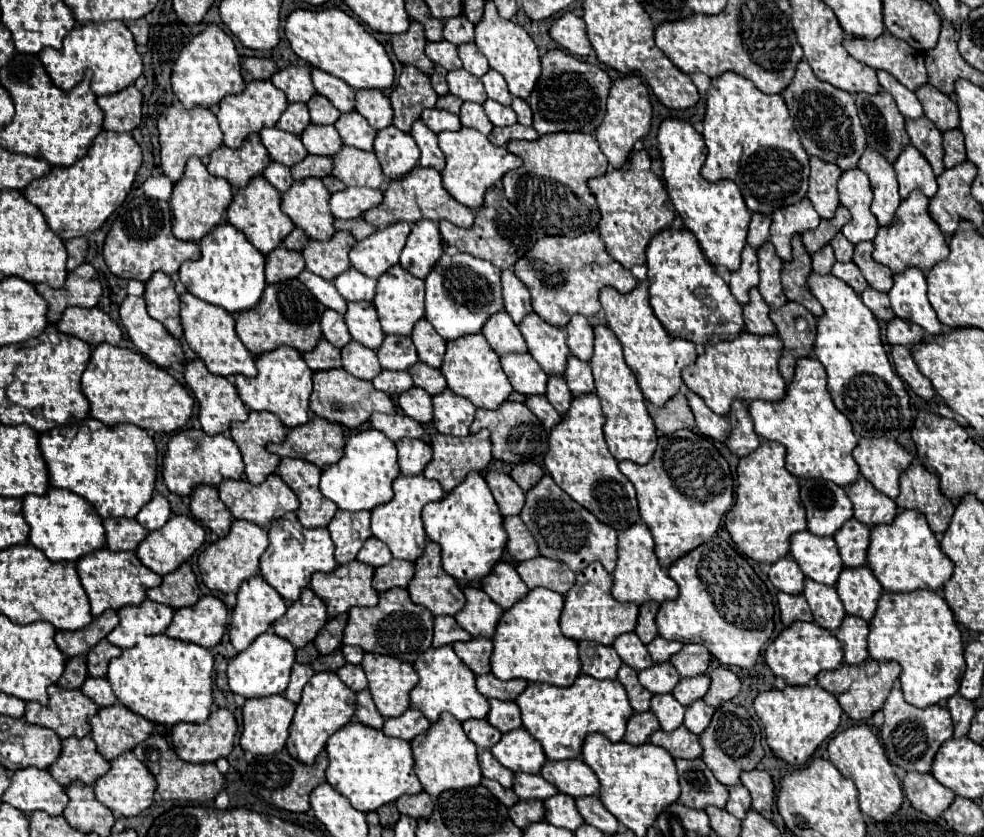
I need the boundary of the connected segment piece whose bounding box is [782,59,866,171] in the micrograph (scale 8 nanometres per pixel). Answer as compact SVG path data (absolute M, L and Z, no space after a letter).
M802 59L796 65L792 83L782 91L782 97L788 105L788 111L800 135L800 141L810 157L820 157L824 161L836 163L842 171L856 167L858 157L862 155L862 149L866 147L866 133L860 125L856 105L850 93L836 89L834 85L826 81L820 81L812 73L810 65Z

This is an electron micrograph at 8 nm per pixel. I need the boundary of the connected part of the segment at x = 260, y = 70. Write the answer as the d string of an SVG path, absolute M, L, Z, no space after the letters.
M242 57L242 77L244 81L254 79L270 79L272 73L276 73L278 67L272 59L266 57Z

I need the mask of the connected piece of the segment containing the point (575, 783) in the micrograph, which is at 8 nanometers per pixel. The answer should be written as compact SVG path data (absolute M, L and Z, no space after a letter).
M580 759L546 761L540 769L540 775L558 791L572 797L598 793L598 779L594 777L594 771Z

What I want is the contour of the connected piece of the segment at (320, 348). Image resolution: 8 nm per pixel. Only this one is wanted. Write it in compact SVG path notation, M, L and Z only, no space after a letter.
M324 337L316 343L316 347L312 351L302 353L302 359L306 361L306 365L312 371L318 369L332 369L332 367L340 367L340 349L336 349L332 343L328 343Z

